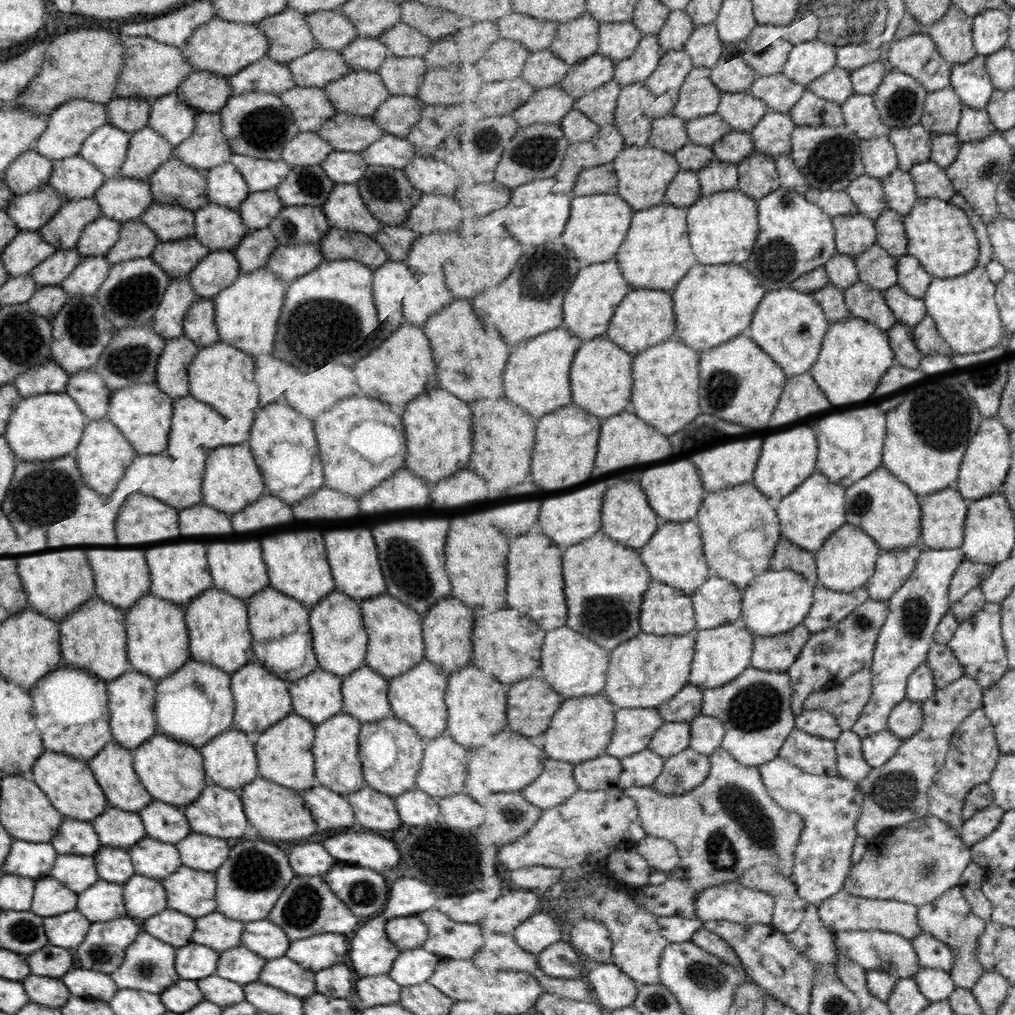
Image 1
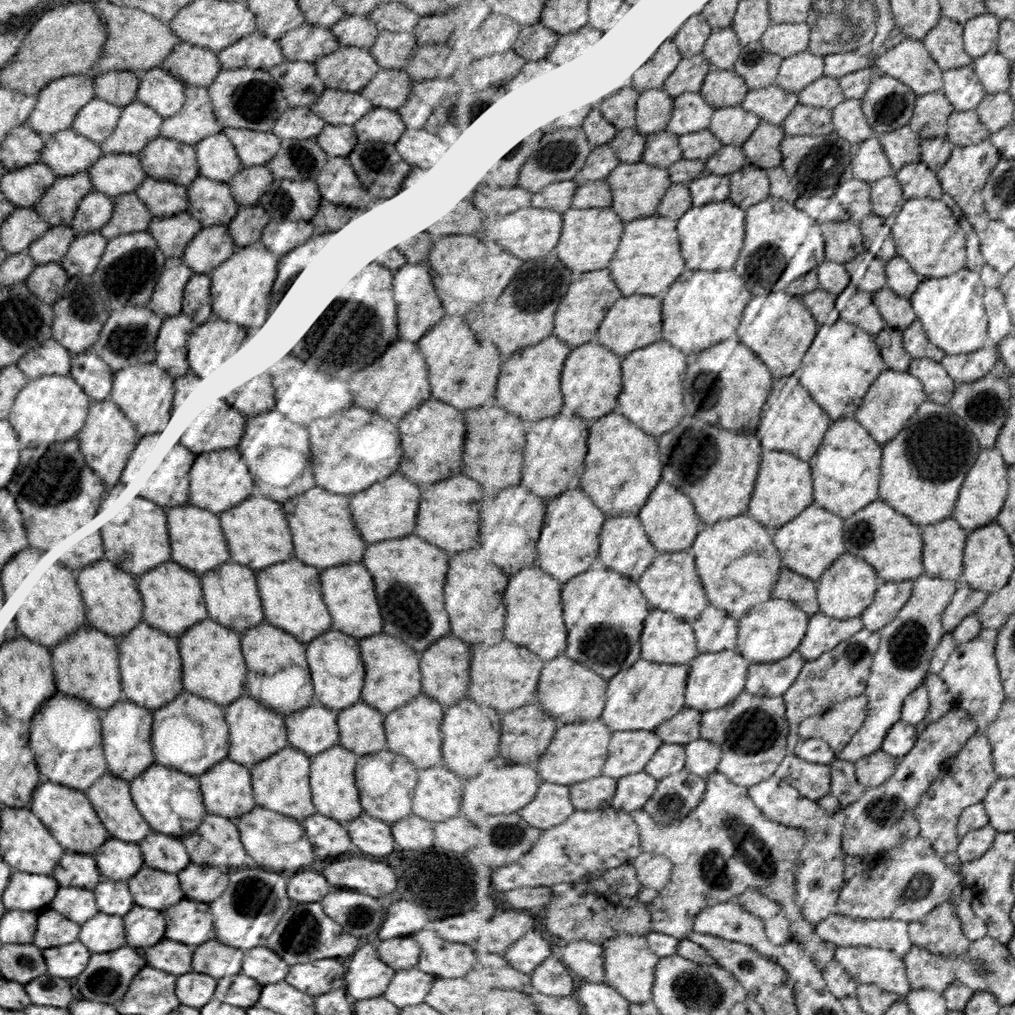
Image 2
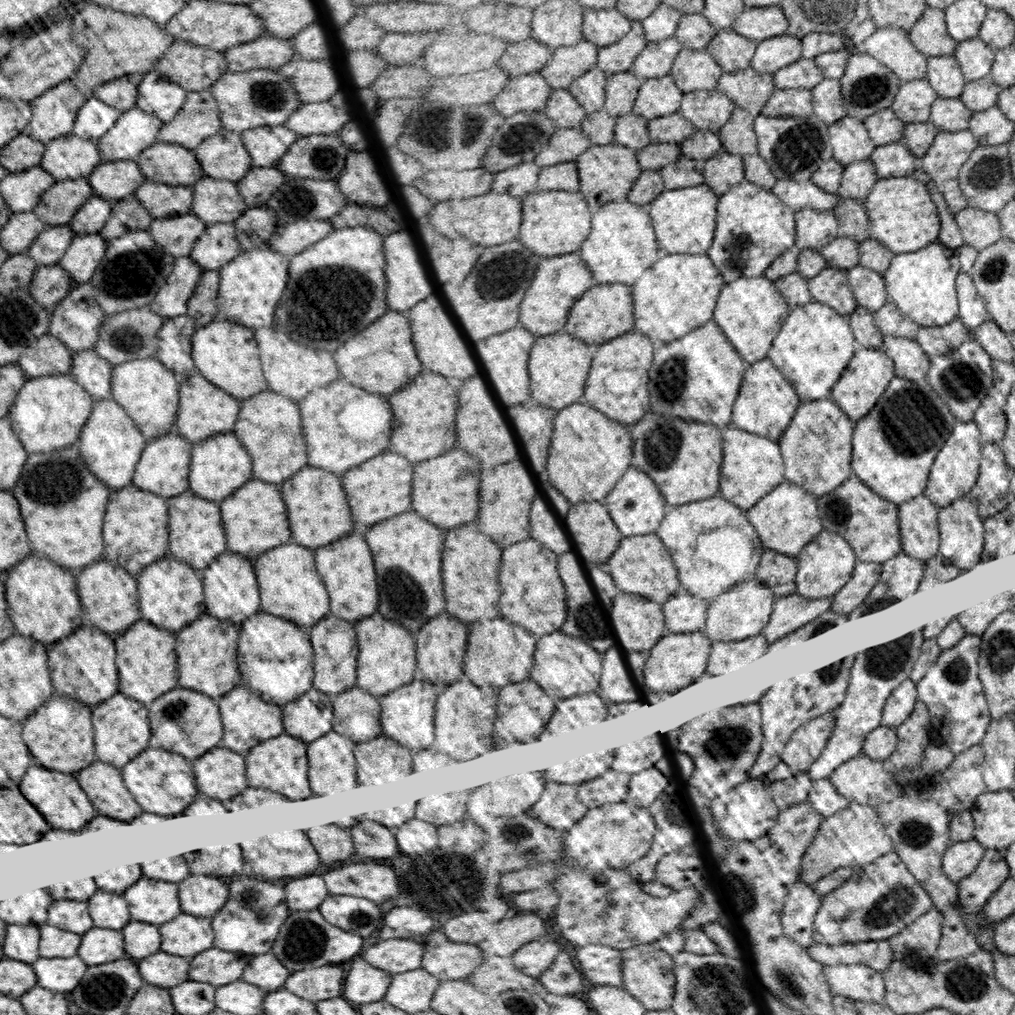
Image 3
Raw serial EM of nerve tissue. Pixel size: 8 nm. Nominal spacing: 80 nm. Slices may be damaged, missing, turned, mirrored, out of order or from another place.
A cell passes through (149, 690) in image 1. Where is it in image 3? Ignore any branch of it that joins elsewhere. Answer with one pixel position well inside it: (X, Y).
(119, 726)

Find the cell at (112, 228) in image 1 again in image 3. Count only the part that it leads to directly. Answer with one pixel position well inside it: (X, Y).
(89, 219)

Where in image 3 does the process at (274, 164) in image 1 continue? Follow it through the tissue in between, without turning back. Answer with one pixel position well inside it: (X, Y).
(266, 145)

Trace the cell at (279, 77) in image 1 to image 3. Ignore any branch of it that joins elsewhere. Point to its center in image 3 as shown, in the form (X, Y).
(264, 53)

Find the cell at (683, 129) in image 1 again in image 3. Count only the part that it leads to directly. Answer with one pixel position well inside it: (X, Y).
(632, 131)

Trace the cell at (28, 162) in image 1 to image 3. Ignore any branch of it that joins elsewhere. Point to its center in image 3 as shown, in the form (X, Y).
(23, 152)

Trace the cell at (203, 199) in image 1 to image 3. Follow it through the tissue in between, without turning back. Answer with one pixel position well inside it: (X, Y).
(163, 162)

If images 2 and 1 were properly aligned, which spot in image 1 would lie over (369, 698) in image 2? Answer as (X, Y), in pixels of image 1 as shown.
(371, 666)

